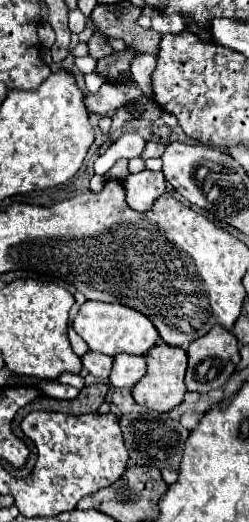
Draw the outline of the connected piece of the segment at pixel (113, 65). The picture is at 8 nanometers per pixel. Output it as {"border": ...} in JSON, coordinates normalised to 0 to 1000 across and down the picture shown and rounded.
{"border":[[[506,96],[506,100],[466,100],[450,107],[426,107],[410,115],[394,115],[386,123],[386,142],[418,146],[418,153],[434,161],[490,161],[522,153],[522,115],[546,107],[538,96]]]}

